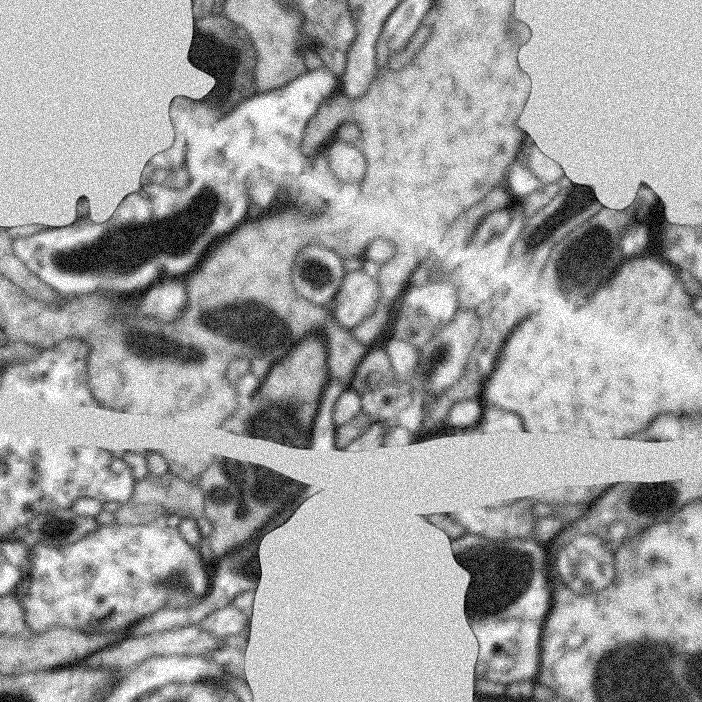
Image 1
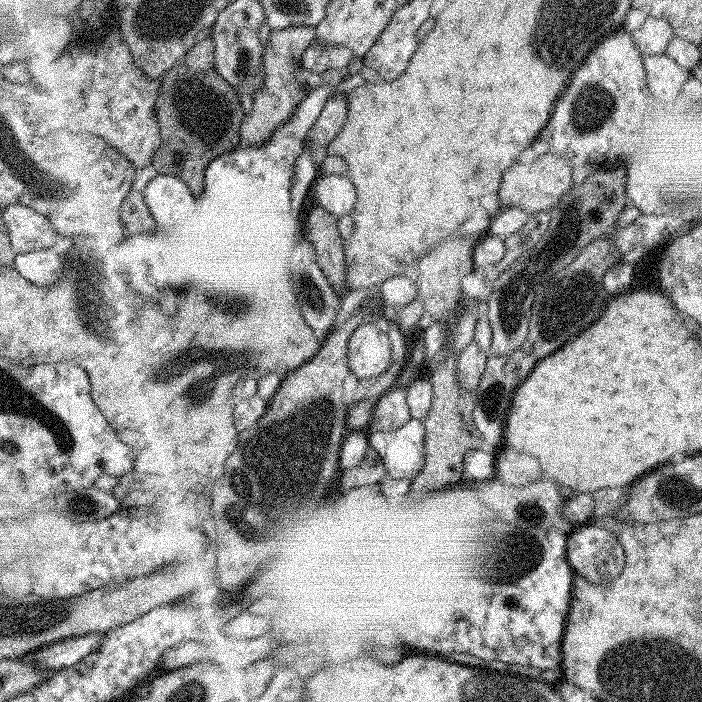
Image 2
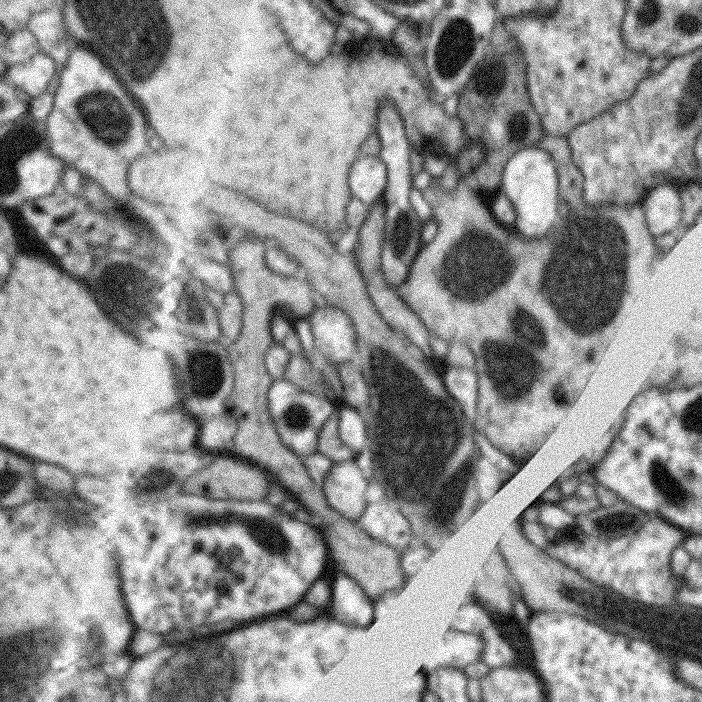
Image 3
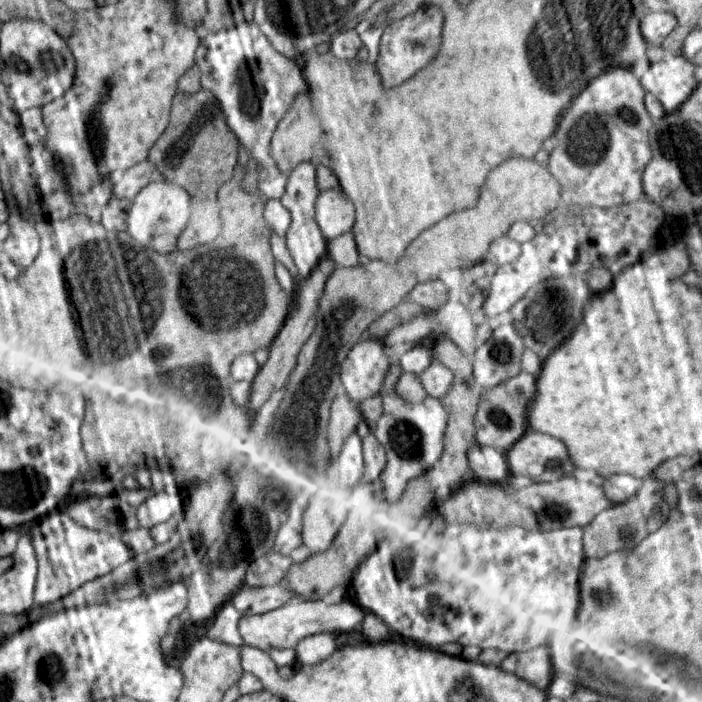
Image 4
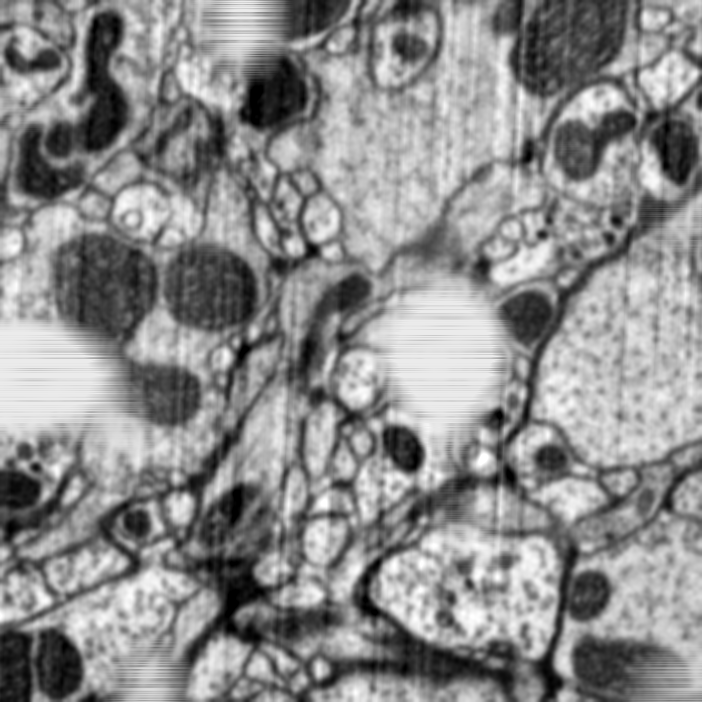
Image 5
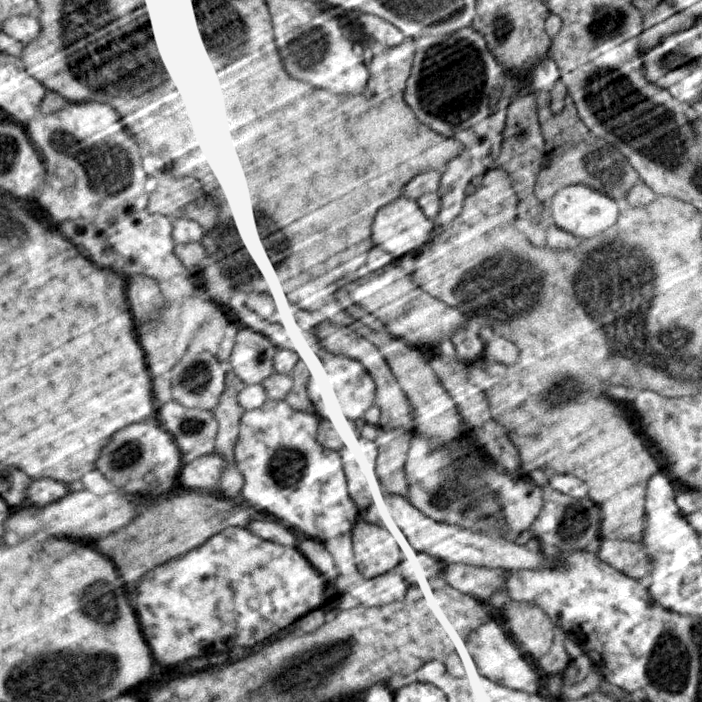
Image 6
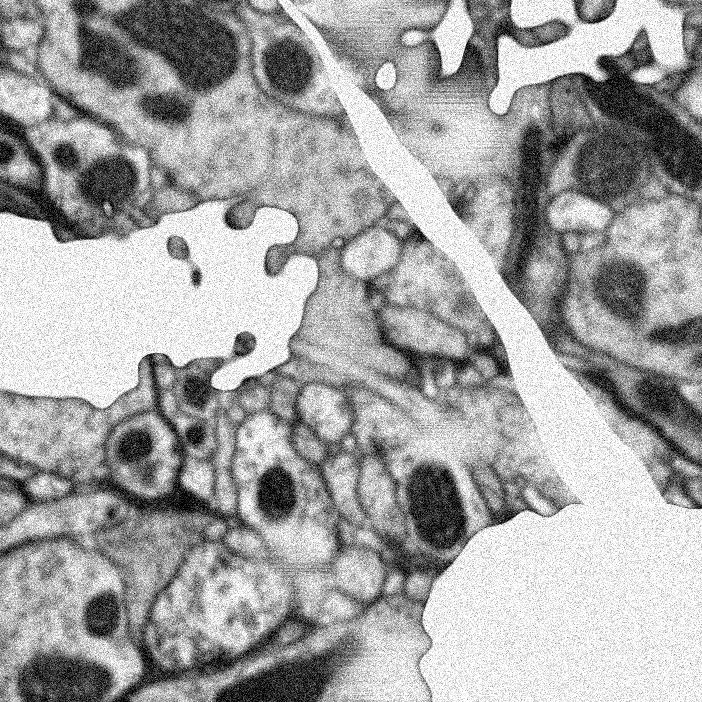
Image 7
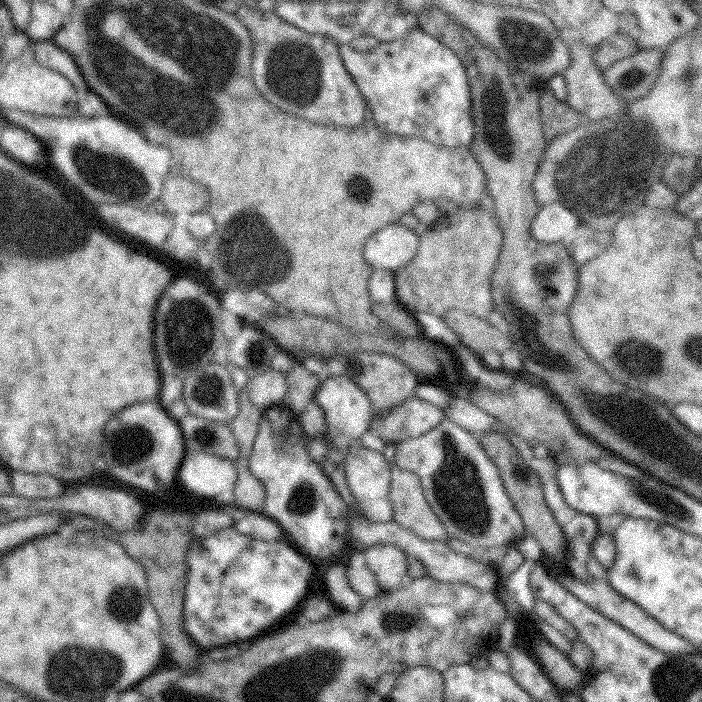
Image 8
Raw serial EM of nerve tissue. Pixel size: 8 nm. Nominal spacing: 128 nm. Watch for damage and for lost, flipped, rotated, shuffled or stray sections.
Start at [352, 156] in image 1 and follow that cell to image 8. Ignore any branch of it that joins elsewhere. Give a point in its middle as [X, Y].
[392, 249]

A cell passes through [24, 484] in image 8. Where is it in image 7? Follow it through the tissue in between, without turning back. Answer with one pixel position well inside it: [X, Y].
[43, 487]

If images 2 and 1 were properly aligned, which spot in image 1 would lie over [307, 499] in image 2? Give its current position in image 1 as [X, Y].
[292, 494]

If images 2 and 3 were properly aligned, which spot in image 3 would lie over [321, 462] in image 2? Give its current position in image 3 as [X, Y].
[382, 437]

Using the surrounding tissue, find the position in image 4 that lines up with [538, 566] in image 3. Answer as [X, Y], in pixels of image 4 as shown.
[169, 558]

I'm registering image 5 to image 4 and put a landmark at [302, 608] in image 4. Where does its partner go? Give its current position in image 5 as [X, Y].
[312, 613]

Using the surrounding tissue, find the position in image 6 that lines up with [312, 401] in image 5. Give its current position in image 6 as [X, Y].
[394, 399]

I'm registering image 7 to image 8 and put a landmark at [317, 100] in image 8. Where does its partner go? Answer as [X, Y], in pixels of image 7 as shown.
[312, 104]

